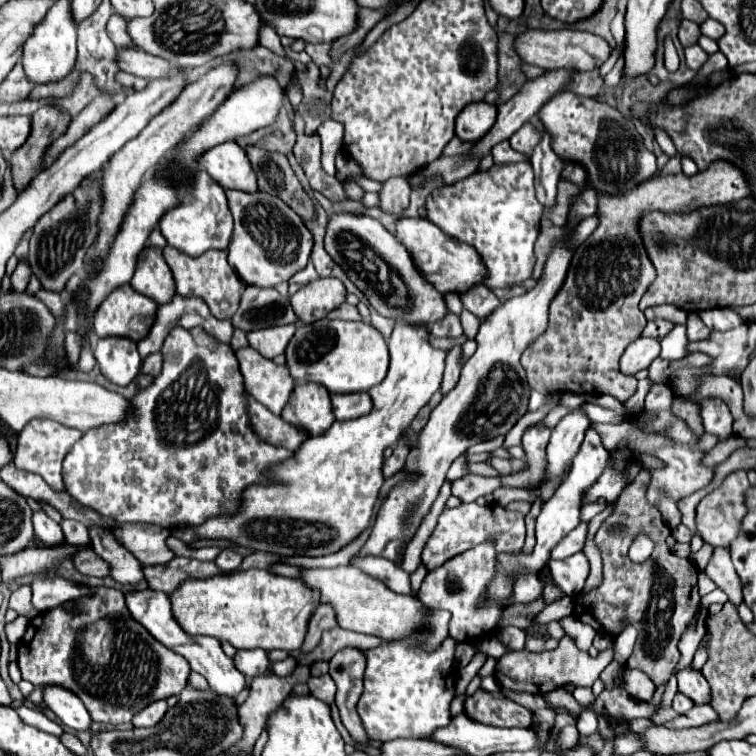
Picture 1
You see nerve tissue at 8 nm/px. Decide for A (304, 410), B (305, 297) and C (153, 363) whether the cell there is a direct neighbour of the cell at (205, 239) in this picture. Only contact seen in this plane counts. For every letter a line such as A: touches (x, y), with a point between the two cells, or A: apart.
A: apart
B: apart
C: apart

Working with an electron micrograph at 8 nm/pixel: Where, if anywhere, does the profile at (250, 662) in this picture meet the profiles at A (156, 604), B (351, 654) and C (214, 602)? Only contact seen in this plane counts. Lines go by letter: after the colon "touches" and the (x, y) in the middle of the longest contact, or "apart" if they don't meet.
A: touches (239, 670)
B: apart
C: touches (253, 648)

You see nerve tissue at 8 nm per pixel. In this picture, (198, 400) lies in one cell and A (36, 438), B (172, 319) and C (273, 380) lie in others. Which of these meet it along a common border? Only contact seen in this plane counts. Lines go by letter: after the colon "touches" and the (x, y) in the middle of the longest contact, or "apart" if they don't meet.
A: touches (63, 461)
B: touches (171, 330)
C: touches (240, 372)

